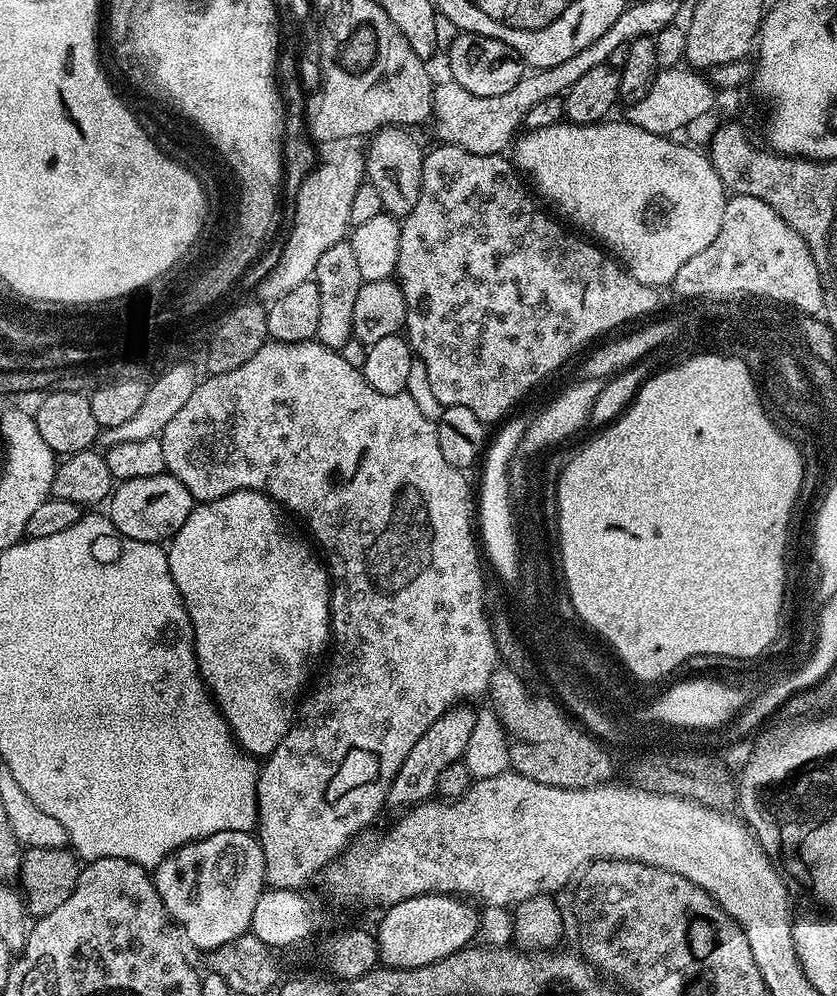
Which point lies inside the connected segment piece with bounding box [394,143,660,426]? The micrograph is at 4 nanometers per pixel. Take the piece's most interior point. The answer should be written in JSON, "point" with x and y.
{"point":[497,296]}

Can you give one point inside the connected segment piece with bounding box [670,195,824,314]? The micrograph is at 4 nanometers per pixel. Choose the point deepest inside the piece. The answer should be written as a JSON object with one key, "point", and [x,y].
{"point":[757,253]}

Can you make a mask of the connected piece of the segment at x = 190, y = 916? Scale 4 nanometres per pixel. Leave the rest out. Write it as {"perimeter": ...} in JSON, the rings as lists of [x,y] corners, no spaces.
{"perimeter":[[[222,830],[206,838],[196,840],[193,844],[184,844],[170,853],[154,870],[156,889],[162,898],[168,915],[178,925],[183,939],[196,948],[211,950],[230,942],[251,929],[254,906],[259,896],[266,889],[264,878],[264,859],[262,846],[251,831]]]}

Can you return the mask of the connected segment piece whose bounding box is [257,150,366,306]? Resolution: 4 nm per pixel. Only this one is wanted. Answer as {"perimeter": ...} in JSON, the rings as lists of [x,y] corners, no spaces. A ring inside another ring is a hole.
{"perimeter":[[[358,150],[344,152],[325,164],[324,161],[317,163],[295,192],[296,209],[292,212],[292,229],[288,232],[288,241],[276,265],[268,268],[262,284],[258,286],[257,298],[265,305],[272,305],[278,298],[282,298],[282,294],[290,294],[290,290],[302,286],[302,282],[313,279],[322,253],[349,235],[351,199],[366,180],[364,158],[365,153]]]}

